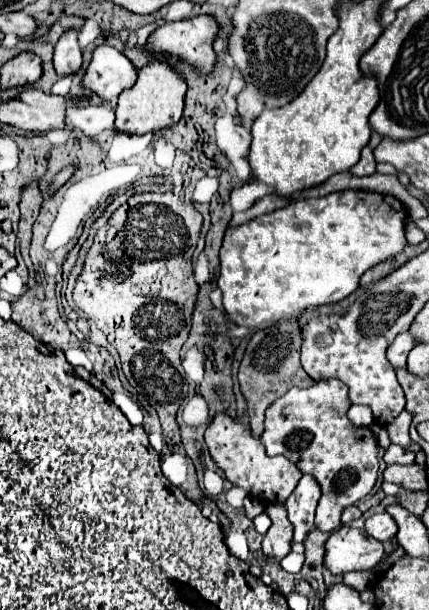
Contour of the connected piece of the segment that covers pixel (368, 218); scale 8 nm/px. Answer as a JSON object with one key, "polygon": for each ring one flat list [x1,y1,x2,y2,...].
{"polygon":[[346,189,316,199,294,201,292,205,260,215,236,229,228,229,220,249,220,289,228,317,236,325,254,329,262,323,294,317,306,307,342,301,358,287,360,277,368,269,404,251,408,243,404,233,406,217,406,207,392,195]]}

